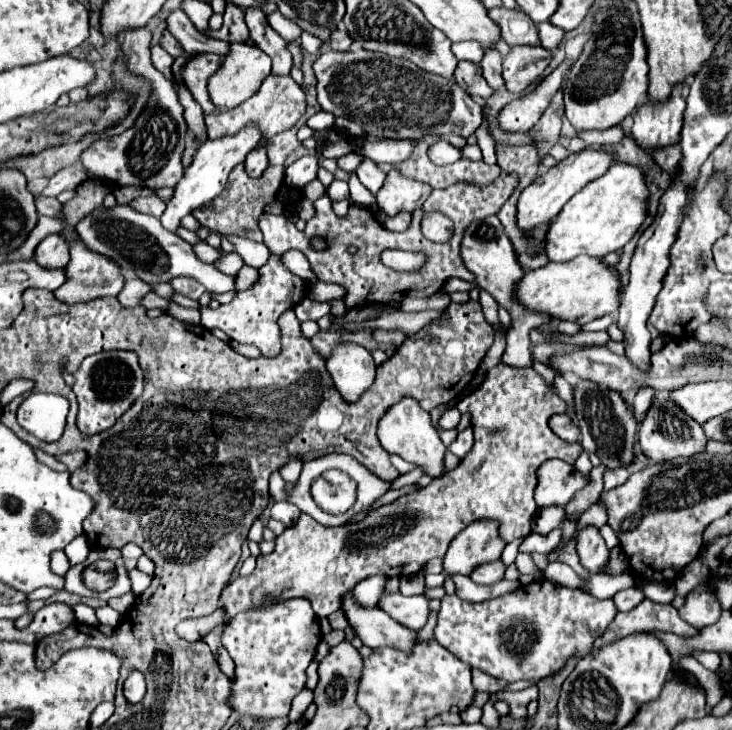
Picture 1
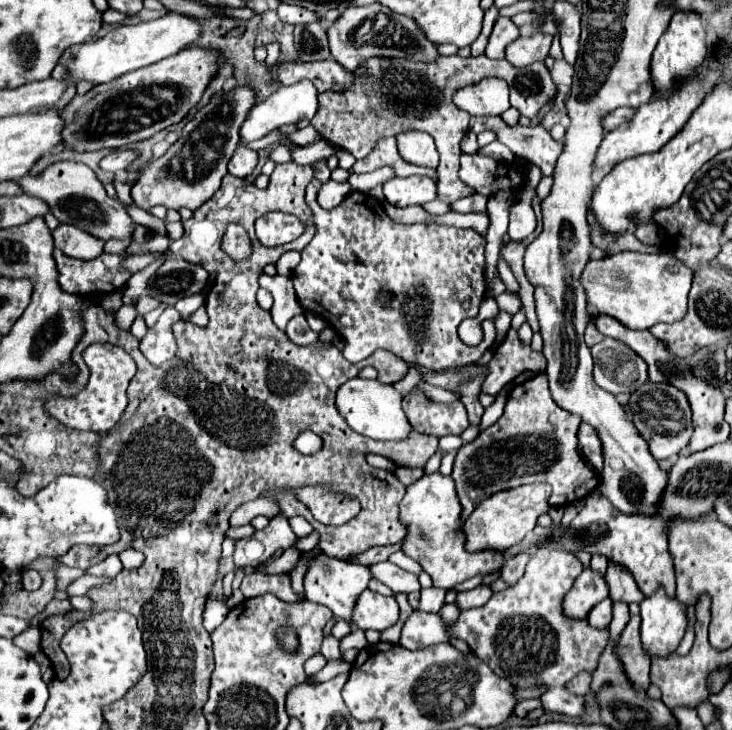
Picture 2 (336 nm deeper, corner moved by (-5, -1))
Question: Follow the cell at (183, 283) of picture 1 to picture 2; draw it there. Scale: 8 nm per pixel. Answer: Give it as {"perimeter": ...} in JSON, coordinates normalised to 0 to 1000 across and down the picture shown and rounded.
{"perimeter":[[[228,355],[204,382],[201,401],[228,418],[239,418],[255,404],[275,401],[283,385],[286,374],[275,363],[264,363],[253,355]]]}

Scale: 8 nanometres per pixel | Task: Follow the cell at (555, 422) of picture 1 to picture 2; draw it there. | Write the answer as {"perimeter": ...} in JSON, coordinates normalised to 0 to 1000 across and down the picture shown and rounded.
{"perimeter":[[[794,579],[794,585],[791,585],[791,610],[794,610],[796,623],[799,623],[802,632],[807,634],[807,640],[810,640],[816,648],[821,648],[821,640],[824,640],[821,604],[818,604],[813,588],[805,585],[802,579]]]}

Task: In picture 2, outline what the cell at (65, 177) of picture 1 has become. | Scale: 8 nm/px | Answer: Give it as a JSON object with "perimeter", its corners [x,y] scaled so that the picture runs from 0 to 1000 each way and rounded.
{"perimeter":[[[157,204],[157,207],[152,207],[149,212],[143,212],[143,215],[135,221],[135,229],[138,229],[141,234],[160,237],[160,234],[168,234],[168,232],[173,232],[184,215],[187,215],[187,210],[184,210],[184,207]]]}

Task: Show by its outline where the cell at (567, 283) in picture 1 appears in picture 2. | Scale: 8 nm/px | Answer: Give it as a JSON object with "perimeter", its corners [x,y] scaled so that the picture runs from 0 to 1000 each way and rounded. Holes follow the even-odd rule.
{"perimeter":[[[848,344],[824,355],[805,355],[794,377],[805,423],[813,429],[835,432],[862,451],[887,451],[895,442],[922,442],[933,437],[939,426],[944,382],[947,371],[908,344]],[[837,388],[848,388],[848,393],[840,393]]]}

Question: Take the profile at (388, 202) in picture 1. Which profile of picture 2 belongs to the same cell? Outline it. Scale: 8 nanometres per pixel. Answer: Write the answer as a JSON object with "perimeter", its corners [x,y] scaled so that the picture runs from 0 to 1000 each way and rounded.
{"perimeter":[[[561,240],[561,242],[537,242],[523,253],[526,273],[540,284],[556,284],[556,281],[578,281],[583,275],[592,275],[597,270],[597,256],[592,245],[578,240]]]}

